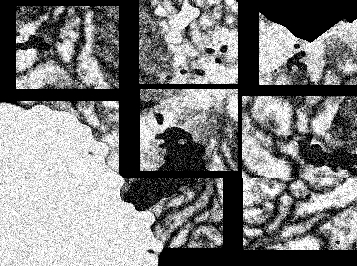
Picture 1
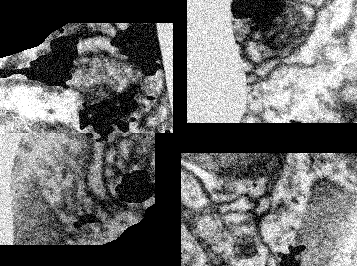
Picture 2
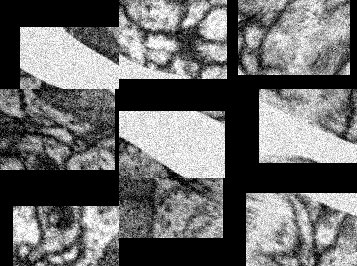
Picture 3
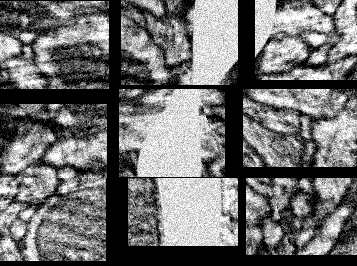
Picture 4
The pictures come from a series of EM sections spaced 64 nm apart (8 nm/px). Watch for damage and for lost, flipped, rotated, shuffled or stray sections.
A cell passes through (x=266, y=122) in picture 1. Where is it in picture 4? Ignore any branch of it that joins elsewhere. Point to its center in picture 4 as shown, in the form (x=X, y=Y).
(x=282, y=54)

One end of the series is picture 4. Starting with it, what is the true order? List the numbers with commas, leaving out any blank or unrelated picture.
4, 1, 3, 2

